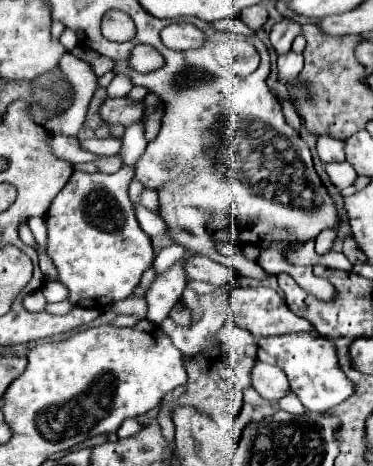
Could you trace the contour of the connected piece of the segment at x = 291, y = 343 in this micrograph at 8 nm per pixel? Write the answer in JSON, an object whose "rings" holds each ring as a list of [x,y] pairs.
{"rings":[[[298,332],[298,334],[262,338],[258,342],[258,360],[284,370],[292,392],[310,412],[324,412],[328,408],[334,408],[336,404],[344,402],[348,396],[354,394],[354,384],[338,368],[334,344],[322,338],[320,334],[316,336],[312,332]]]}

